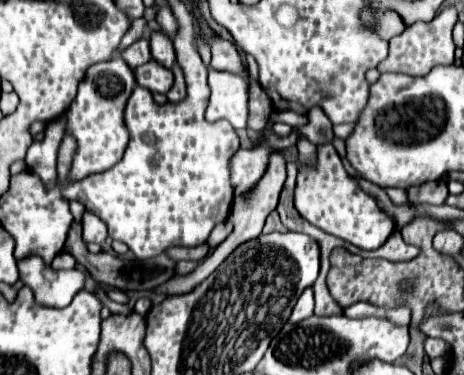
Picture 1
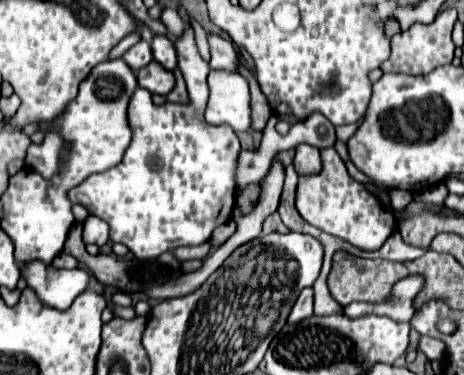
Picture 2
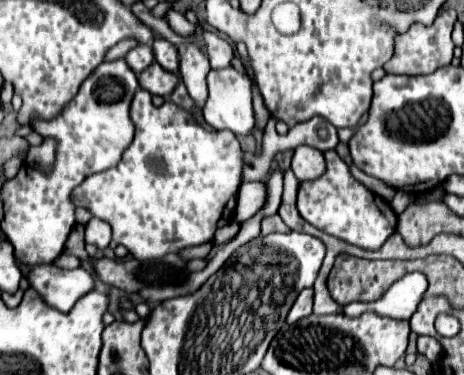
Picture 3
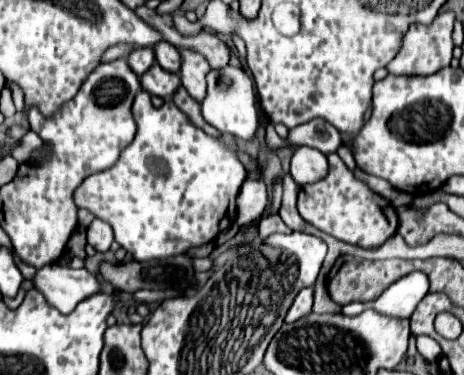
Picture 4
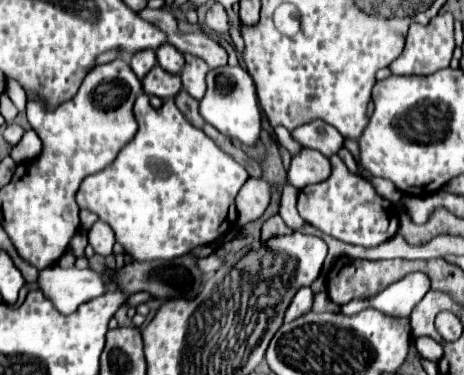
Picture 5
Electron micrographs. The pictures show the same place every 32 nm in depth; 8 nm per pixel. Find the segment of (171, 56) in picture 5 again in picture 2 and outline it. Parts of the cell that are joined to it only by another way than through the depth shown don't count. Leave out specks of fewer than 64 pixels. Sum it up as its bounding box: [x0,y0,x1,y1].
[152,36,178,70]

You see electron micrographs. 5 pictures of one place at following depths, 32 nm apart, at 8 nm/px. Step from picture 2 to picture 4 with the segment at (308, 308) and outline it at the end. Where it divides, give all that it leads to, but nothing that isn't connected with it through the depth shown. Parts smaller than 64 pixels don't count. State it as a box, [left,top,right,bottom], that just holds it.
[286,288,314,324]

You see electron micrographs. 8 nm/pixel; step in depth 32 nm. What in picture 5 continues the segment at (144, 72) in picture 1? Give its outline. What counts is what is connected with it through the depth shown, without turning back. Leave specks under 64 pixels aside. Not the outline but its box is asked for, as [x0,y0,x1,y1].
[142,64,182,98]

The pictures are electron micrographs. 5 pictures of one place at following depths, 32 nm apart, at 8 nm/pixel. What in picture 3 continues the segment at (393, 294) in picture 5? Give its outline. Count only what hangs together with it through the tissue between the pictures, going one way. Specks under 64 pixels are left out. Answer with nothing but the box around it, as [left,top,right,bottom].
[344,272,428,320]

